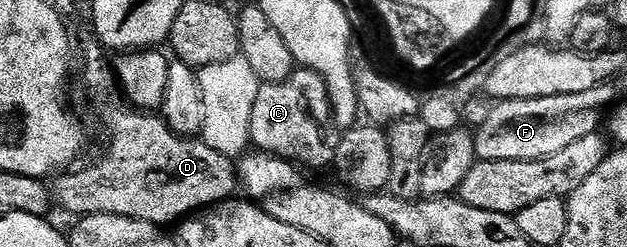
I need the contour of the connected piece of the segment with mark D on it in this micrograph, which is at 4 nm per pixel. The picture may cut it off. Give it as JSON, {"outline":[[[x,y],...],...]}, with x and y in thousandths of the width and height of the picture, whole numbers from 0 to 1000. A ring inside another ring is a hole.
{"outline":[[[156,174],[140,190],[132,344],[148,389],[177,409],[164,441],[164,490],[177,506],[177,575],[159,652],[121,700],[107,692],[86,721],[86,826],[118,870],[179,862],[266,919],[271,895],[290,899],[364,810],[373,785],[368,777],[378,765],[376,656],[340,611],[340,595],[321,563],[276,538],[260,478],[246,453],[214,433],[190,441],[183,413],[193,393],[190,336],[179,251],[171,251],[164,215],[166,186]]]}

